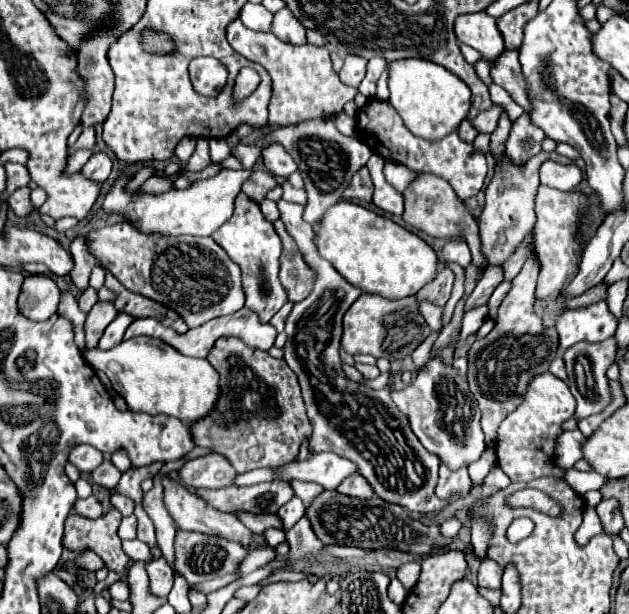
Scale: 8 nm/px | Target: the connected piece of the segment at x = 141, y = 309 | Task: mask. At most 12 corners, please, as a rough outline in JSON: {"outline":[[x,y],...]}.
{"outline":[[111,273],[105,287],[115,293],[115,309],[131,317],[155,317],[177,333],[185,321],[165,305],[135,295]]}

